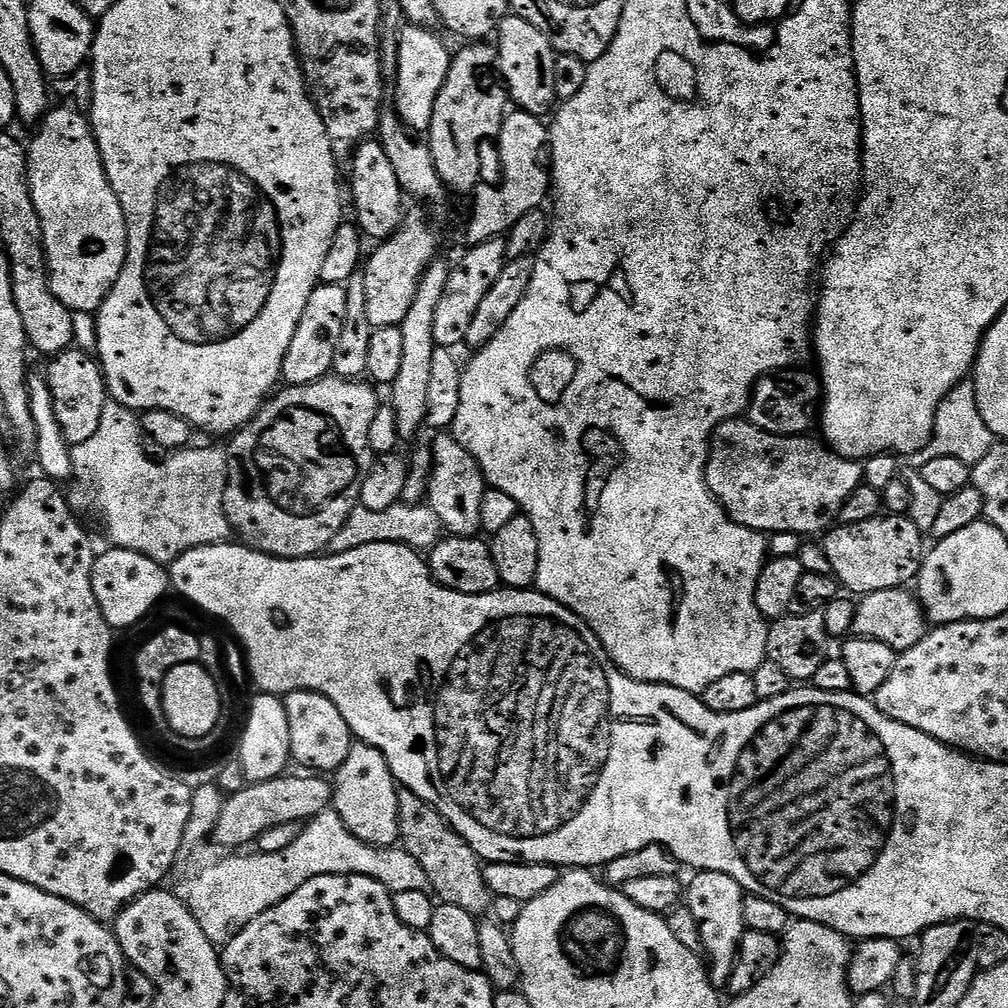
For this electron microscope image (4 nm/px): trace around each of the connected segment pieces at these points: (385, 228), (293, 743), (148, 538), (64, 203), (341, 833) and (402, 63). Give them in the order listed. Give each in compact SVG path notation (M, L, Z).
M369 138L357 144L351 153L351 160L352 204L356 207L355 223L369 241L389 240L400 228L406 211L406 197L398 182L398 174L394 174L394 166L390 166L390 158L386 158L386 150L376 138Z
M290 692L283 697L286 722L290 722L290 750L292 760L300 763L304 770L316 774L332 774L346 754L350 754L354 737L346 718L338 714L338 706L317 692Z
M109 399L102 410L102 423L87 442L71 445L72 480L76 489L70 492L73 509L100 512L108 544L134 550L165 566L175 565L184 553L207 544L222 544L229 539L230 525L224 512L224 491L228 485L228 462L216 448L184 448L159 464L144 453L142 420L131 408Z
M71 106L59 107L53 107L48 115L40 121L38 127L35 129L35 132L37 131L36 137L33 138L32 144L29 143L27 145L28 185L30 186L30 194L34 202L34 210L38 210L38 218L40 219L42 234L44 235L44 255L48 258L48 285L52 288L53 294L58 298L58 302L62 302L62 306L66 306L71 312L91 312L95 314L100 311L102 302L110 294L110 290L116 285L124 269L124 263L128 257L128 227L126 226L126 218L124 217L122 206L118 202L118 198L108 181L108 175L102 162L102 154L96 145L89 117L83 111Z
M335 810L318 814L314 819L307 821L299 832L316 846L316 852L320 852L322 876L369 876L382 882L382 886L386 886L393 894L402 890L429 891L426 871L422 870L422 866L410 853L400 846L375 848L354 838L354 834L350 834L350 830Z
M413 24L401 27L396 40L396 105L394 111L406 127L417 134L427 133L434 102L446 82L446 74L454 59L453 53L436 37L435 31Z

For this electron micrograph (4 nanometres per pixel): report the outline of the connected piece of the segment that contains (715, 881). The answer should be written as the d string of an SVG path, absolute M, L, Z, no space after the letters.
M697 871L693 876L696 877L686 884L686 907L692 911L694 918L698 918L698 930L702 930L704 952L710 961L712 984L717 990L724 990L727 989L728 979L736 965L740 940L746 931L742 918L742 902L746 893L738 882L734 882L734 878L721 872Z

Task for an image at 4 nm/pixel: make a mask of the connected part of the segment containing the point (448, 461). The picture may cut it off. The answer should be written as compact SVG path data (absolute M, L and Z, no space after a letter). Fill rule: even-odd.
M451 434L437 436L440 437L430 444L432 477L428 483L427 507L437 521L440 519L444 523L445 533L475 537L481 531L482 498L486 491L484 475L478 462L457 442L455 436Z

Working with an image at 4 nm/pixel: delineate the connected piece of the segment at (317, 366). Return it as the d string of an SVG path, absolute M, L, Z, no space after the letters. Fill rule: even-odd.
M317 284L310 294L310 302L306 302L306 310L302 310L298 330L294 330L294 338L290 338L290 350L286 350L286 358L282 362L280 374L285 385L312 384L315 380L323 380L332 372L334 346L338 346L338 338L342 338L345 322L346 287Z

